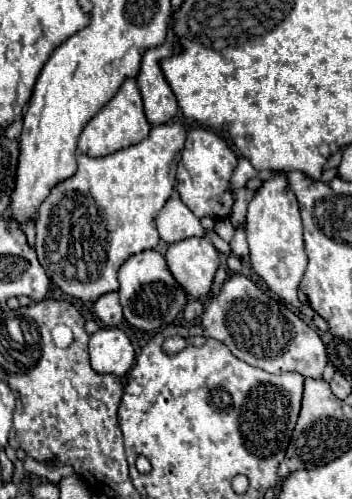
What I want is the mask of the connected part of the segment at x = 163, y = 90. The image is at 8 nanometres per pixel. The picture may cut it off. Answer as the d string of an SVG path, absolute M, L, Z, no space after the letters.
M169 29L169 35L167 35L167 41L161 45L161 47L155 47L155 49L149 49L145 55L143 55L143 61L141 61L141 71L139 71L139 77L137 77L137 85L139 85L139 91L141 91L141 97L143 97L143 105L145 105L145 117L151 125L163 125L163 123L169 123L179 107L177 107L177 99L169 87L169 83L165 81L163 73L161 73L161 67L159 67L159 59L163 57L169 57L171 53L175 53L177 45L175 45L175 33L171 33Z

